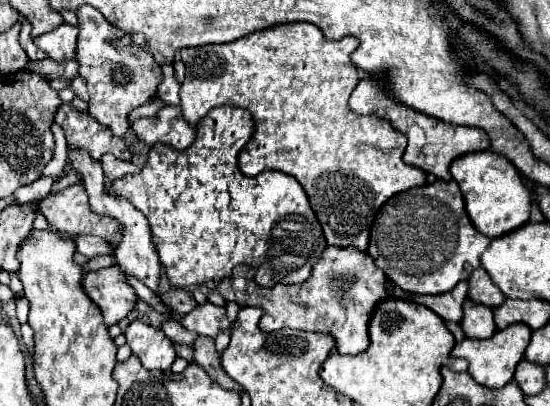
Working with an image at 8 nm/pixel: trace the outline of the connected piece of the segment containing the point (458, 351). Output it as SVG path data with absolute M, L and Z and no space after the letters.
M510 325L508 329L496 331L490 339L468 339L466 337L464 341L454 345L450 357L464 357L464 359L468 359L468 363L470 363L468 373L480 385L486 385L486 387L492 387L492 389L504 387L506 383L512 381L514 369L520 363L520 359L524 357L524 349L528 347L530 333L532 333L532 329L528 329L528 325Z

